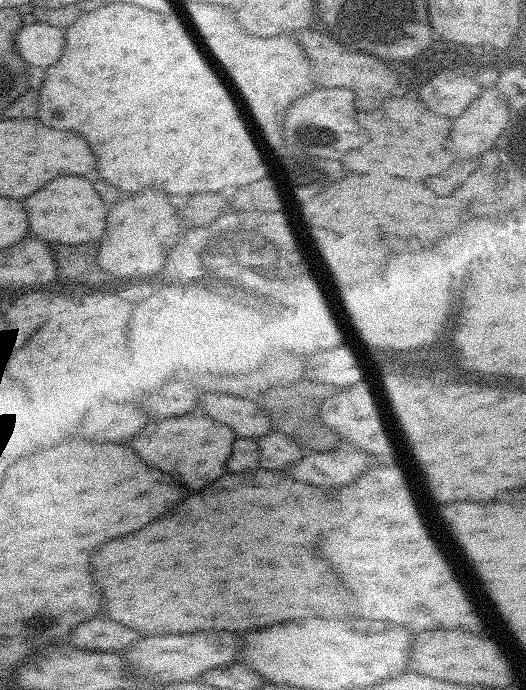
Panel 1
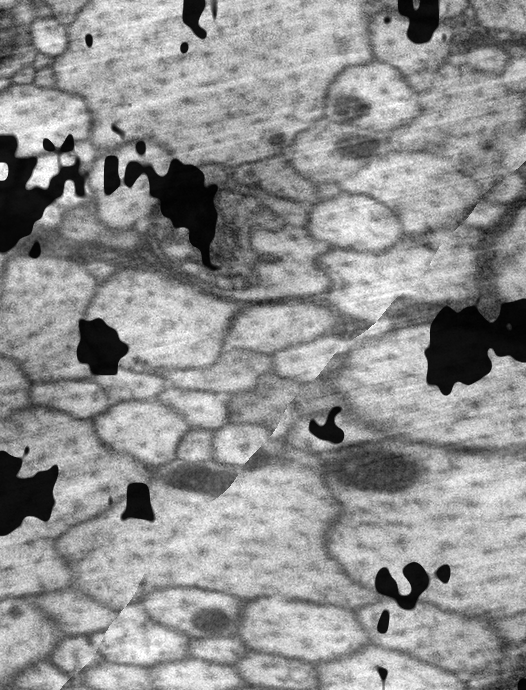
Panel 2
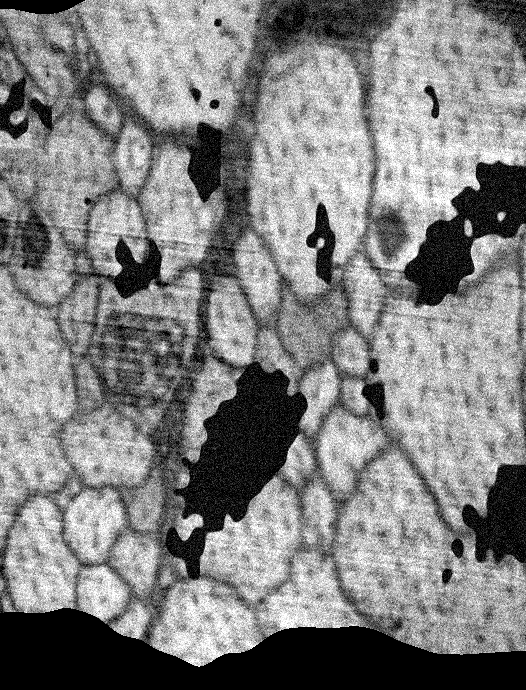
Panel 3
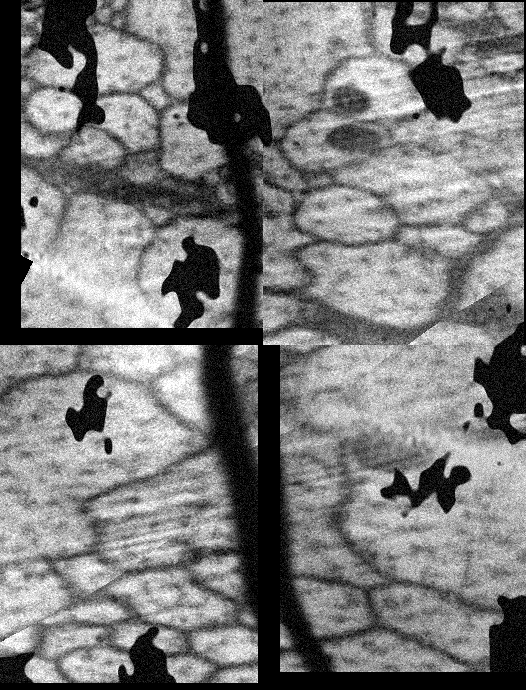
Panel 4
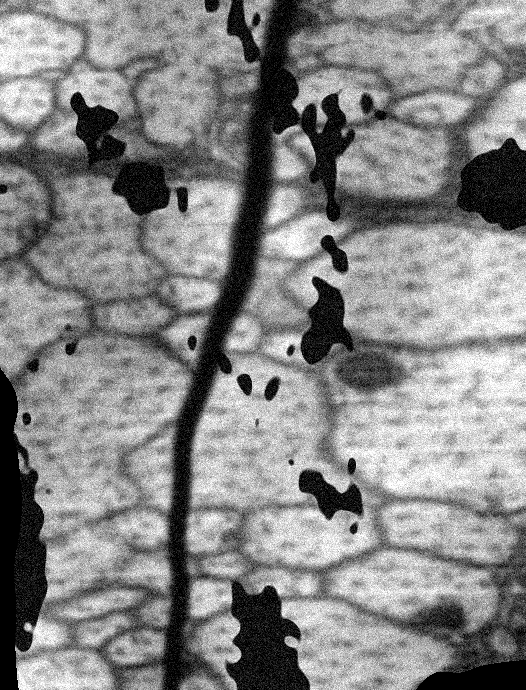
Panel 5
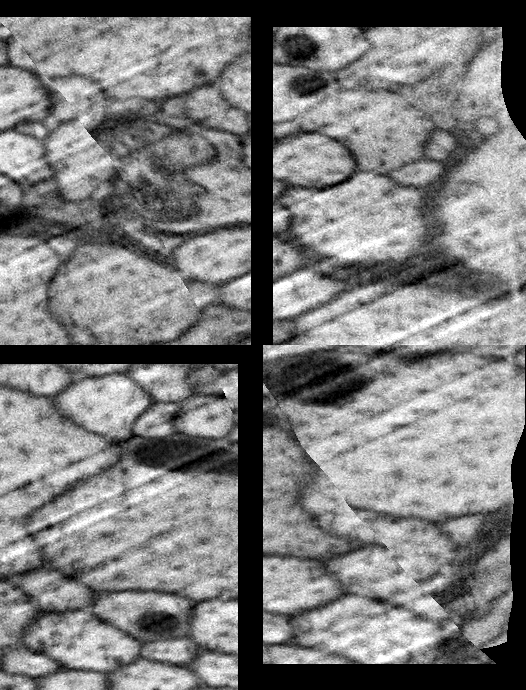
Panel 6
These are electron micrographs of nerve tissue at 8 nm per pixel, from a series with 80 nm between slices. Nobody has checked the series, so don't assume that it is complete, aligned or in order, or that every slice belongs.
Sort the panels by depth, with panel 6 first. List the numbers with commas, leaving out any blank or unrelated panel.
6, 2, 4, 5, 3, 1

